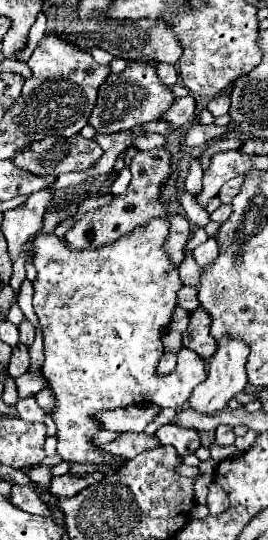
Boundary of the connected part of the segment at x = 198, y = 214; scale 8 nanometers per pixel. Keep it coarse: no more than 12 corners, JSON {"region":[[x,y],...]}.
{"region":[[182,191],[186,217],[196,227],[206,227],[210,217],[206,209],[188,193]]}

